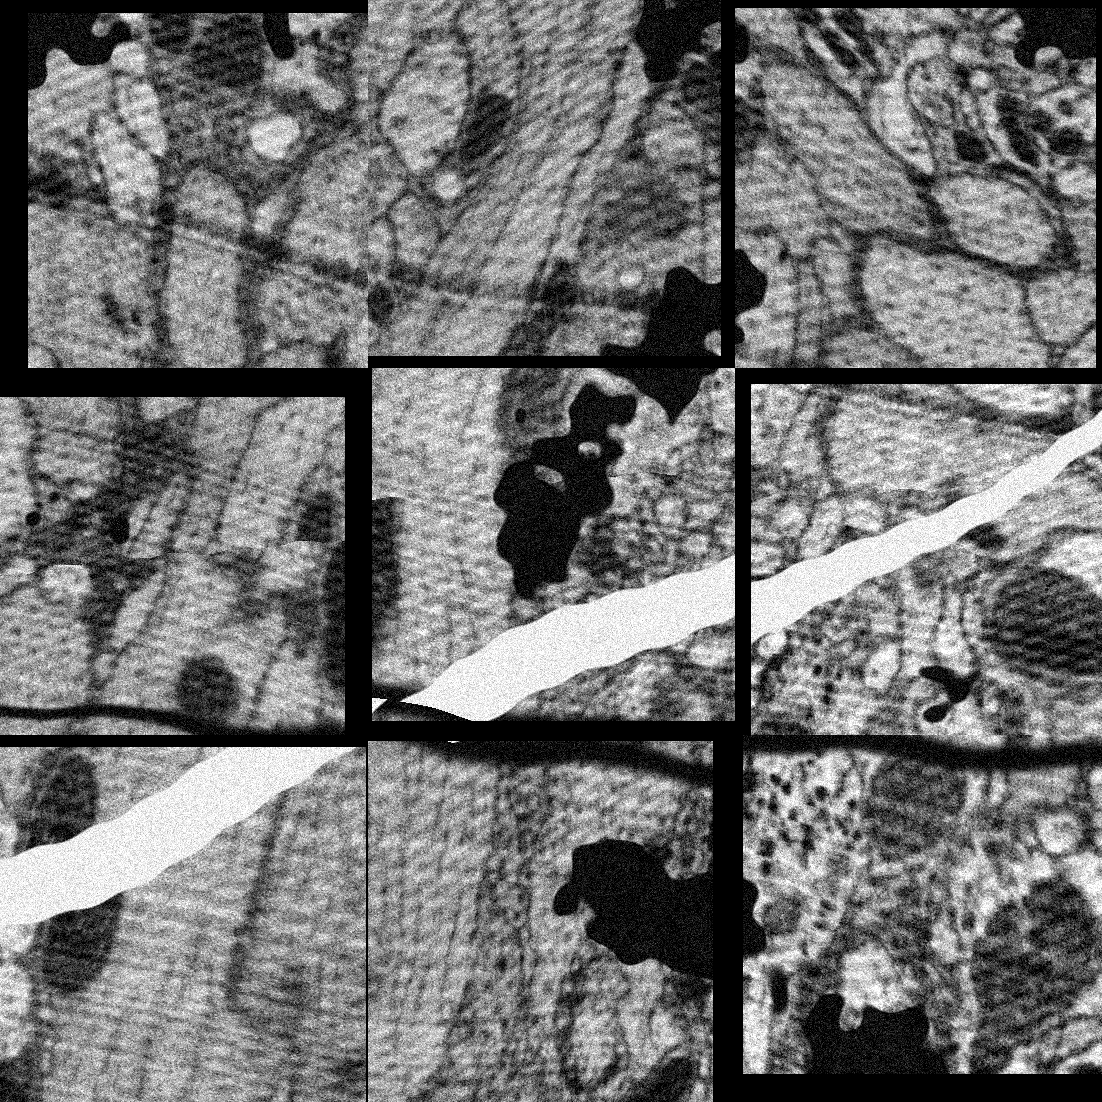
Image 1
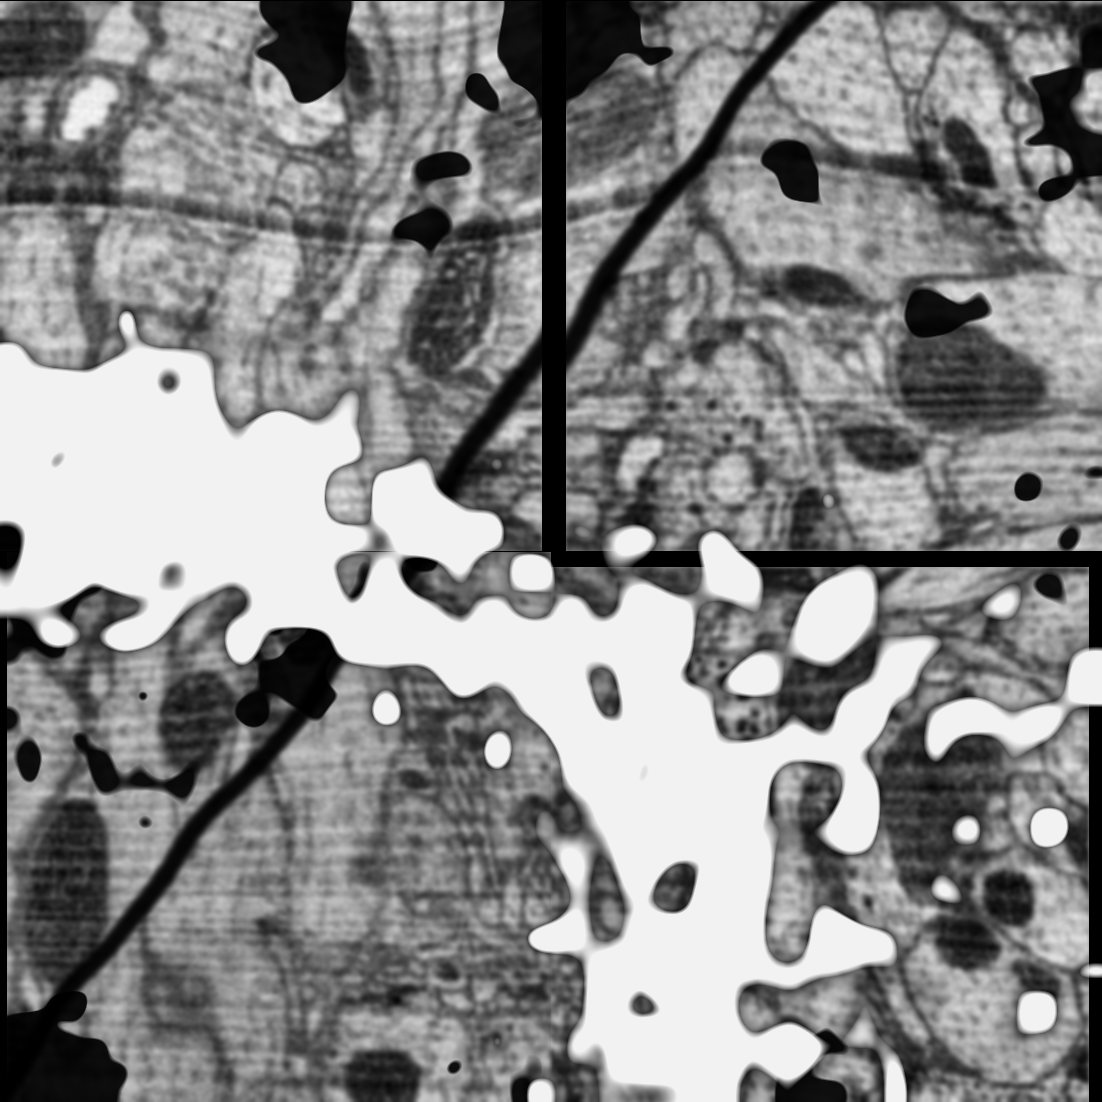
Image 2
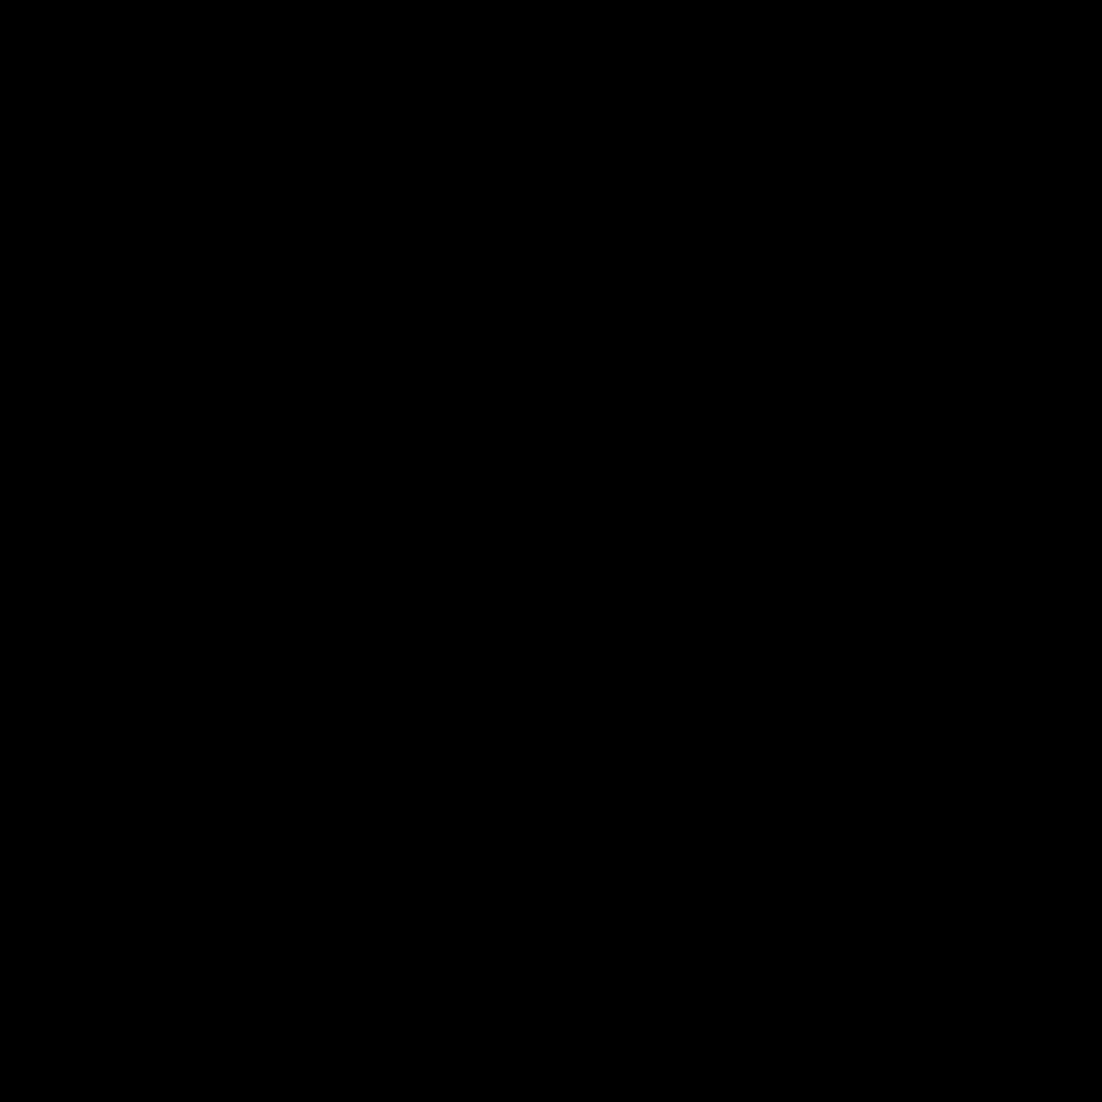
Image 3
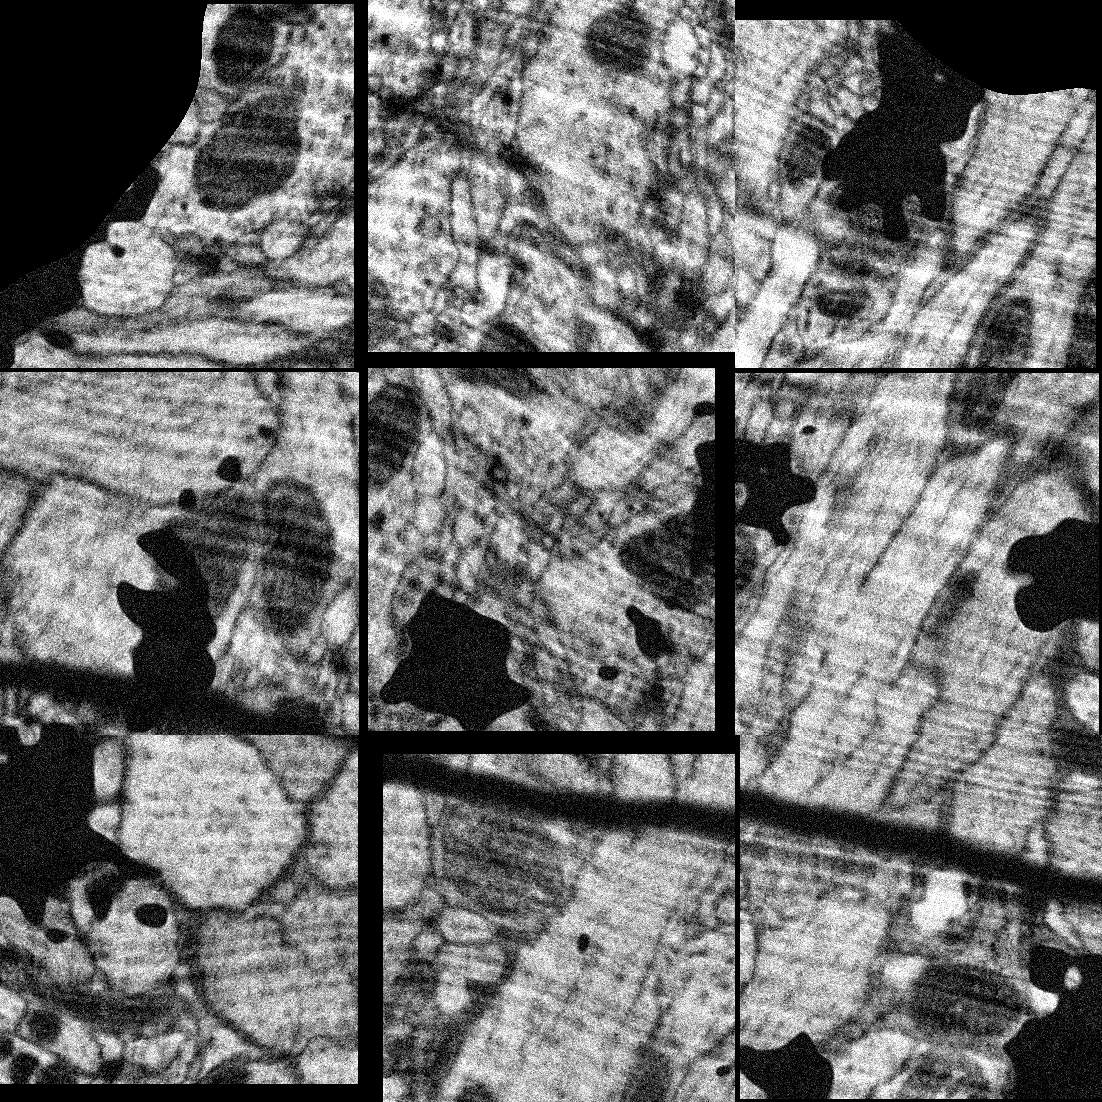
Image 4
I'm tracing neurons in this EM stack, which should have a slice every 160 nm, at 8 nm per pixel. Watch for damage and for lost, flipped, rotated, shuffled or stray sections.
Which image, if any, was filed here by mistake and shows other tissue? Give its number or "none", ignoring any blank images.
none

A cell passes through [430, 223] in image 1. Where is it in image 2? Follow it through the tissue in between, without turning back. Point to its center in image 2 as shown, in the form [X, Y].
[303, 187]

